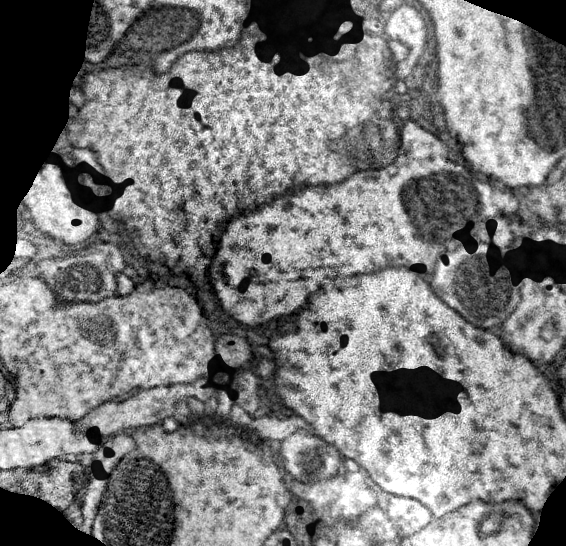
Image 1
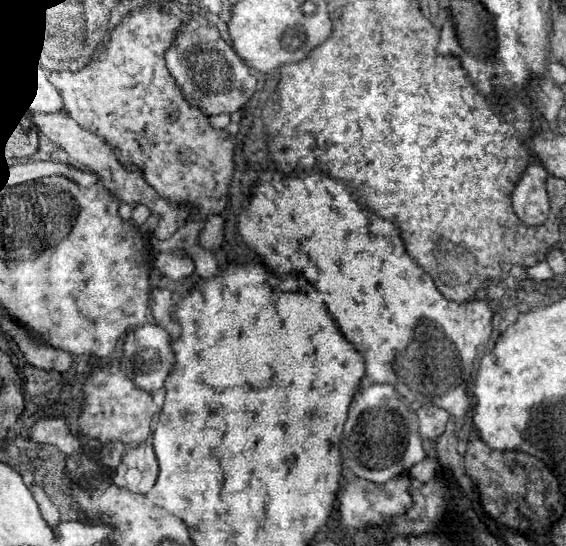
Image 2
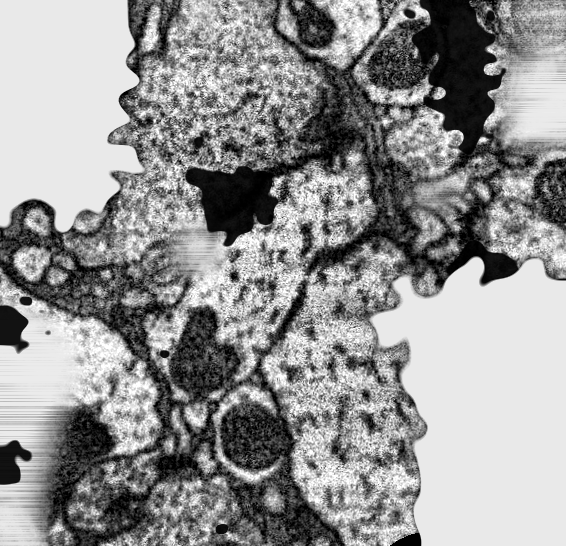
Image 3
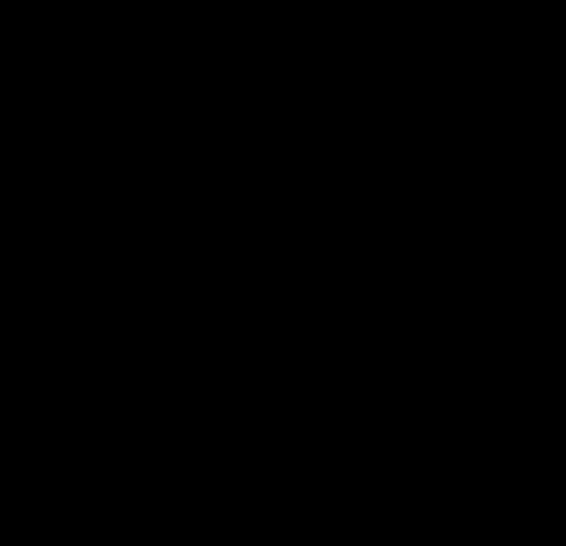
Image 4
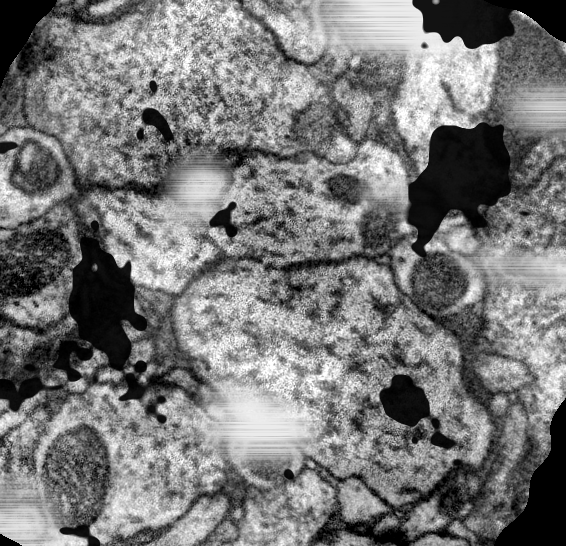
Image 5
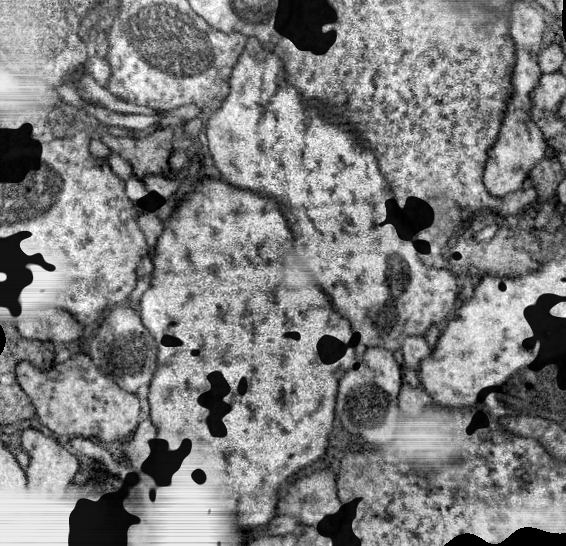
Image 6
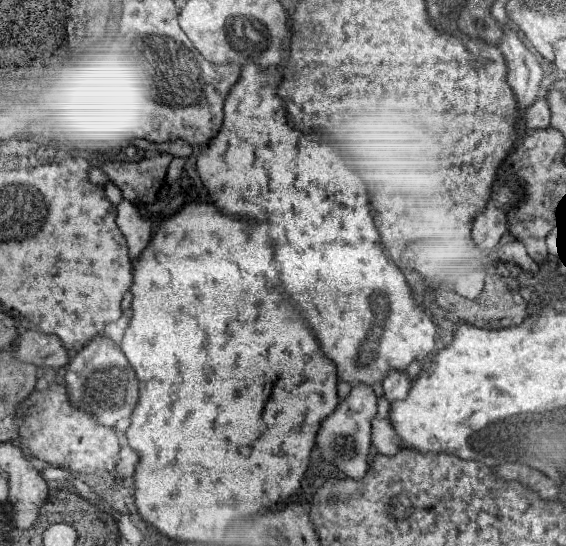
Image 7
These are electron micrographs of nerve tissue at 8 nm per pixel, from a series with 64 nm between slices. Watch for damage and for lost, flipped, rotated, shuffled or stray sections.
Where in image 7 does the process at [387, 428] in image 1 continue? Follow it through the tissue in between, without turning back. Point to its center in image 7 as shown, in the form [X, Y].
[232, 386]

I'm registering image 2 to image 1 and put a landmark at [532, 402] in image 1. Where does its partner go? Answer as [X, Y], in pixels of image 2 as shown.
[295, 532]

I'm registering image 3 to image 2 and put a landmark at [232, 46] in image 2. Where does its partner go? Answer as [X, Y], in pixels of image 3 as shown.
[375, 35]

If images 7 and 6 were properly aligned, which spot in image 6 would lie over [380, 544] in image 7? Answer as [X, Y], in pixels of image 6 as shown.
[408, 502]

